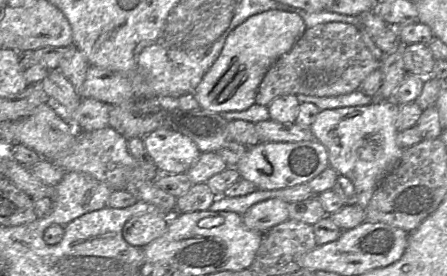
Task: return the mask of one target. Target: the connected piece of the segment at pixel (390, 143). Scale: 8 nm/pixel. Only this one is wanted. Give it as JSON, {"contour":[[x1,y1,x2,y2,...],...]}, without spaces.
{"contour":[[392,99,377,100,369,105,350,106,335,109,321,110,315,121,309,127,314,139,322,143,328,152,329,166,339,175,347,177,354,185,357,195,357,205,366,208,373,193,383,178,400,161,403,149,398,146,396,137,396,119,399,105]]}

